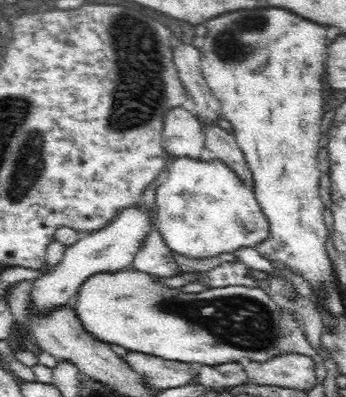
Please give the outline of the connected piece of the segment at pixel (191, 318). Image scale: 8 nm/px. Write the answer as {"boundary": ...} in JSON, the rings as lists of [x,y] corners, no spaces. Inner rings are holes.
{"boundary":[[[111,270],[95,272],[83,279],[75,291],[78,292],[78,305],[72,310],[84,332],[102,342],[170,361],[186,361],[190,365],[220,366],[242,363],[244,359],[270,361],[282,353],[301,353],[308,357],[318,355],[308,342],[304,329],[299,327],[299,317],[285,308],[281,309],[261,288],[226,285],[186,295],[180,289],[156,283],[154,273],[146,273],[145,270],[142,273],[124,271],[116,275],[108,275],[108,272]]]}

